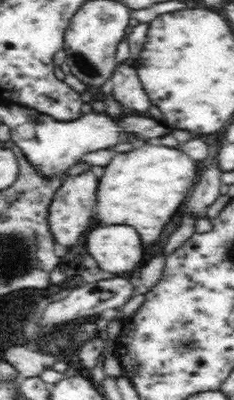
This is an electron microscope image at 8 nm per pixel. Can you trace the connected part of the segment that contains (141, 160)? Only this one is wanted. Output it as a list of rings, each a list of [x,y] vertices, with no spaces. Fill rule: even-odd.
[[[143,144],[141,148],[116,153],[111,162],[106,164],[105,172],[99,179],[95,220],[103,226],[133,226],[143,242],[155,242],[181,208],[197,176],[193,159],[185,152],[167,146]]]

